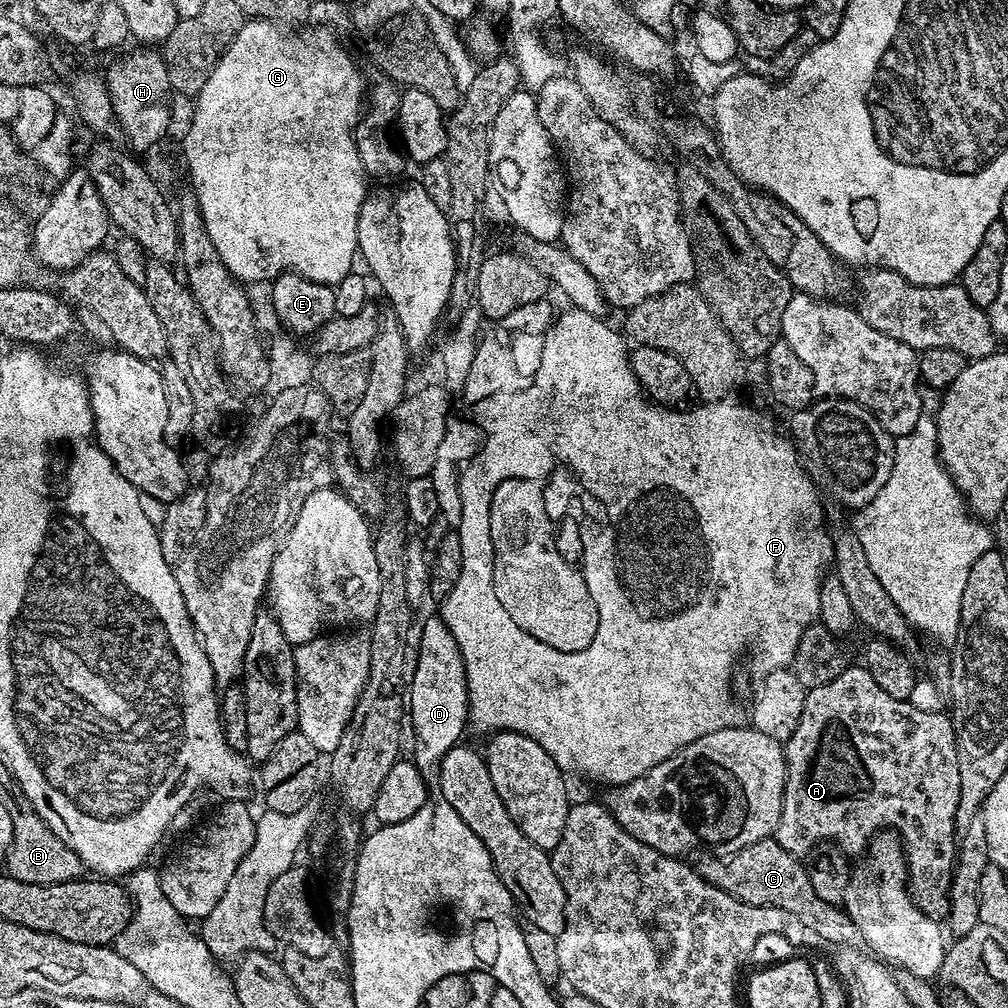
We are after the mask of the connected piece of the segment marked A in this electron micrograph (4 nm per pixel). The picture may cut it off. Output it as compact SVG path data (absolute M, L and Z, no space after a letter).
M849 666L834 682L805 691L798 726L794 726L794 734L784 744L784 761L788 777L784 783L782 814L774 833L782 849L804 858L819 840L833 840L842 851L860 854L877 832L895 830L904 843L913 902L931 920L945 919L958 847L956 815L960 793L951 715L918 710L908 700L892 698L874 682L864 666Z

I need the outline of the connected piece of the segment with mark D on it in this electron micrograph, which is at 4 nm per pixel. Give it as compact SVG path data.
M433 615L421 623L418 656L414 658L408 684L408 720L416 740L411 753L413 764L418 767L426 782L430 804L446 804L441 792L442 758L459 745L460 736L468 726L468 680L464 659L453 634L446 627L443 617Z

